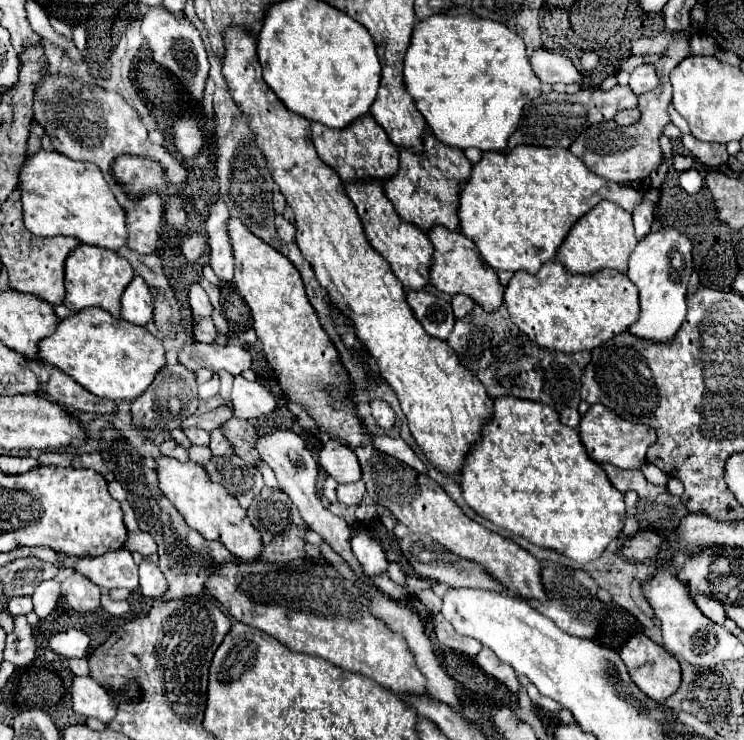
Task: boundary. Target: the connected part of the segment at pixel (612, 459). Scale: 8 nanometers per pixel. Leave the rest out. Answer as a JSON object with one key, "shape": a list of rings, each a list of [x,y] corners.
{"shape":[[[593,404],[587,414],[581,418],[579,424],[579,434],[581,434],[581,442],[587,450],[587,456],[597,462],[597,464],[613,464],[617,468],[625,468],[625,470],[635,470],[641,468],[645,464],[645,454],[647,448],[653,446],[655,442],[655,430],[645,426],[645,424],[633,424],[623,420],[621,416],[617,416],[615,412],[611,412],[609,408],[601,406],[601,404]]]}

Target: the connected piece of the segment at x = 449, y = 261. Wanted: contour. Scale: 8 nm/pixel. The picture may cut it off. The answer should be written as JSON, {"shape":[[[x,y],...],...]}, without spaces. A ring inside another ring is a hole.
{"shape":[[[433,226],[429,230],[429,240],[433,242],[433,250],[435,250],[431,256],[429,280],[439,292],[467,294],[485,310],[495,310],[503,302],[503,286],[499,284],[497,272],[493,268],[483,268],[483,260],[477,246],[465,234],[461,234],[461,230]]]}

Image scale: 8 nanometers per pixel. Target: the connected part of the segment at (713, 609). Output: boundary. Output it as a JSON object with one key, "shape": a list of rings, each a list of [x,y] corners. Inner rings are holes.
{"shape":[[[693,596],[693,602],[695,602],[697,608],[699,608],[709,620],[713,620],[715,624],[723,624],[723,622],[727,620],[721,602],[717,602],[717,600],[709,598],[709,596]]]}

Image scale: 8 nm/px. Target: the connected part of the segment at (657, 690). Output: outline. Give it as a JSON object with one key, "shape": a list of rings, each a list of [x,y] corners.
{"shape":[[[637,634],[633,636],[621,650],[621,658],[629,670],[629,676],[631,680],[653,700],[657,702],[663,702],[665,698],[669,698],[673,692],[677,692],[679,688],[679,682],[681,682],[681,668],[679,668],[679,662],[669,656],[669,652],[655,644],[651,638],[647,638],[645,634]]]}

